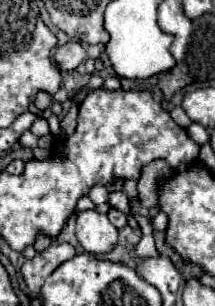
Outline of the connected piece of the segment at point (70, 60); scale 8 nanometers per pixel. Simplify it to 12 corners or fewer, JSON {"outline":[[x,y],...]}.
{"outline":[[80,42],[56,48],[54,60],[62,72],[76,70],[86,60]]}

